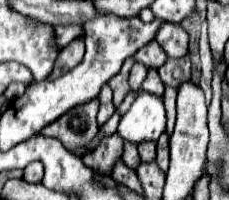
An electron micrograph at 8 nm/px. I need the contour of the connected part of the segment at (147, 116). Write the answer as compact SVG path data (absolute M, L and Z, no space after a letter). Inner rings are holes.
M141 91L131 109L121 117L117 133L123 141L139 145L143 141L157 141L165 131L163 97Z

